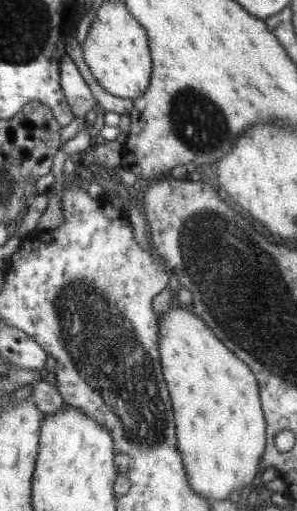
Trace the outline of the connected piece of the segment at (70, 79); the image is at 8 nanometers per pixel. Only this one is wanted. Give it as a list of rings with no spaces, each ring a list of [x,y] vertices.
[[[66,54],[59,65],[59,84],[73,115],[73,120],[66,127],[61,128],[61,144],[88,125],[85,115],[92,110],[96,102],[92,98],[88,85],[78,73],[76,65]]]

